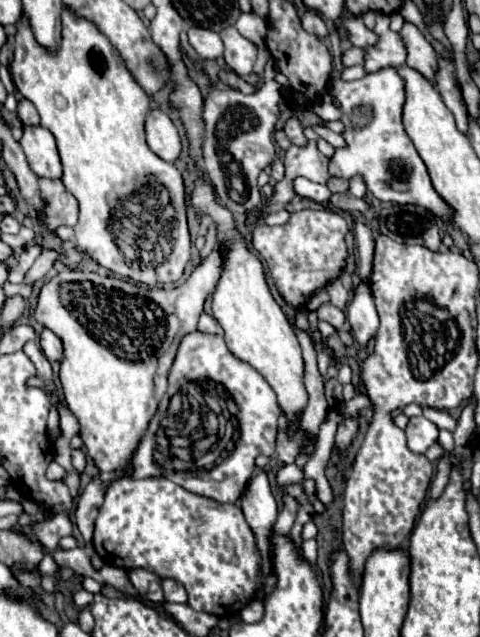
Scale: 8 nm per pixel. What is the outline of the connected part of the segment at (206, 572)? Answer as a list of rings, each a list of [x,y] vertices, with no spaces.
[[[122,477],[114,481],[106,491],[104,505],[100,507],[96,519],[94,549],[106,565],[122,569],[144,567],[162,579],[170,577],[180,581],[186,587],[188,605],[192,609],[212,613],[220,619],[228,619],[240,613],[262,585],[256,539],[242,515],[242,509],[238,505],[222,505],[210,501],[208,497],[194,495],[166,477]]]

